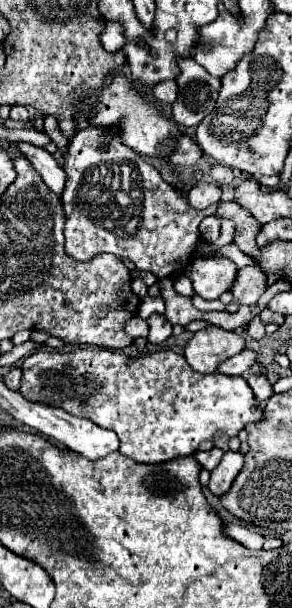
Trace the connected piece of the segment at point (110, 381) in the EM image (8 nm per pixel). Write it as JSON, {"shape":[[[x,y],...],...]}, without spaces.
{"shape":[[[77,346],[73,348],[71,352],[67,354],[61,354],[61,352],[43,352],[43,350],[37,350],[33,352],[31,356],[25,358],[23,362],[23,380],[21,380],[21,388],[19,392],[27,398],[27,400],[33,400],[33,402],[41,402],[41,404],[47,404],[47,406],[57,406],[57,408],[63,408],[65,412],[69,412],[71,416],[79,416],[79,418],[87,418],[95,424],[99,424],[101,428],[109,428],[113,430],[119,440],[121,440],[121,454],[129,456],[131,460],[135,462],[165,462],[165,460],[171,460],[171,458],[179,458],[179,456],[189,456],[189,454],[195,454],[199,444],[205,442],[205,440],[215,440],[219,436],[225,436],[225,438],[231,438],[231,436],[237,436],[239,430],[245,428],[245,424],[249,422],[259,422],[263,418],[263,408],[255,402],[255,396],[253,396],[253,390],[249,388],[247,380],[243,376],[225,376],[225,374],[197,374],[193,372],[185,358],[173,350],[159,350],[159,352],[153,352],[153,354],[145,354],[141,358],[129,358],[127,354],[123,352],[113,352],[113,350],[101,350],[97,346]]]}

